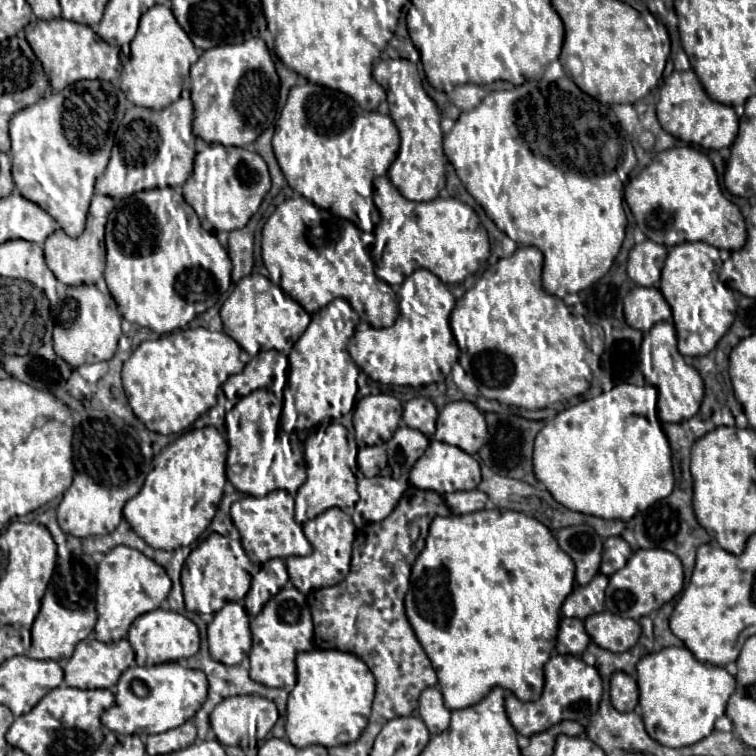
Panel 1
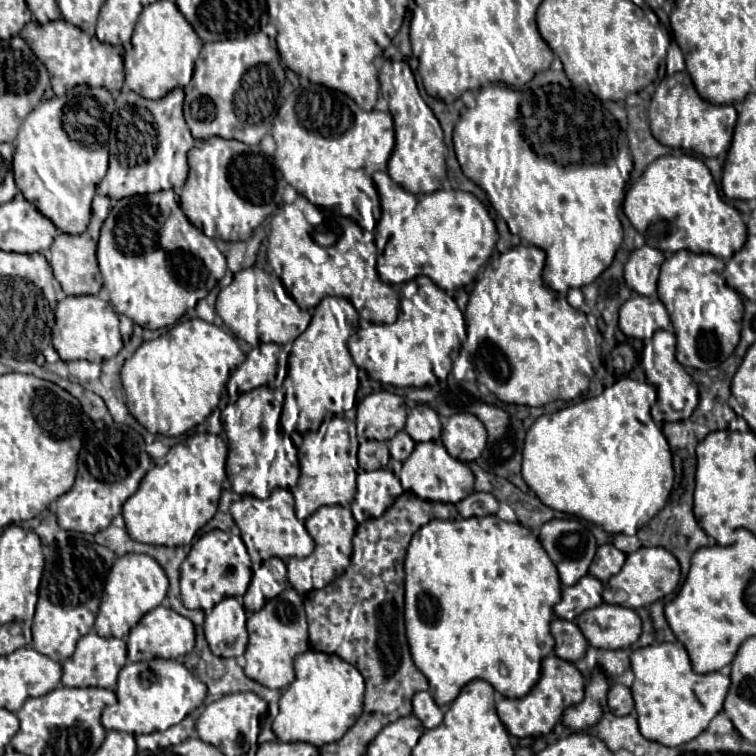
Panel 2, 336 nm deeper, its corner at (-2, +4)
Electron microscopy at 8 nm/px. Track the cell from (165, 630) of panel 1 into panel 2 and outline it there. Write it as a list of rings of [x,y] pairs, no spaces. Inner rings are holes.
[[[162,605],[148,611],[128,635],[128,661],[146,661],[146,659],[156,659],[156,657],[178,659],[178,657],[188,655],[192,649],[194,649],[192,621]]]

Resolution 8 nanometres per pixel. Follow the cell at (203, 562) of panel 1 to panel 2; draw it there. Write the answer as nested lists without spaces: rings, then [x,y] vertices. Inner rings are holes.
[[[214,529],[198,537],[190,553],[180,565],[182,603],[188,609],[210,611],[224,597],[242,597],[252,578],[252,563],[246,546],[239,535]]]

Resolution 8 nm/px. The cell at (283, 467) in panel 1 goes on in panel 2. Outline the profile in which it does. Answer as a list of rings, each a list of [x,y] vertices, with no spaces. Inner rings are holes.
[[[238,398],[238,400],[233,403],[227,405],[221,412],[221,419],[223,422],[223,429],[228,438],[228,455],[226,460],[226,473],[227,477],[231,483],[232,491],[236,492],[240,495],[254,495],[254,497],[258,497],[259,499],[265,499],[269,497],[272,490],[275,488],[285,488],[292,489],[297,485],[299,476],[300,476],[300,467],[298,461],[298,450],[296,445],[292,441],[292,437],[286,435],[281,429],[280,425],[280,416],[281,416],[282,408],[278,408],[275,406],[268,398]]]

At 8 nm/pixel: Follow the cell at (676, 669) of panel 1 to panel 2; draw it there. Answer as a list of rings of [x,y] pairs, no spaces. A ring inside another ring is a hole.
[[[656,643],[648,647],[640,647],[630,655],[634,683],[632,695],[636,701],[638,725],[640,733],[668,747],[678,747],[686,741],[698,737],[712,717],[722,711],[722,703],[726,699],[730,677],[722,673],[694,673],[690,665],[690,657],[680,643]]]

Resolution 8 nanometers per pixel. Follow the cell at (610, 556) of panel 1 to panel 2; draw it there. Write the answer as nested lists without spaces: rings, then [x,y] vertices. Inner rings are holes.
[[[612,543],[600,545],[596,551],[596,557],[590,565],[590,575],[598,577],[602,583],[606,583],[612,575],[616,575],[622,569],[624,561],[626,561],[626,555],[620,549],[616,549]]]

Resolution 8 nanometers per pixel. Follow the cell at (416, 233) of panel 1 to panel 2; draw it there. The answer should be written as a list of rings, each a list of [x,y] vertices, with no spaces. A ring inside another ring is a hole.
[[[374,173],[372,179],[381,204],[380,221],[374,229],[376,247],[384,249],[378,259],[380,279],[390,285],[400,285],[422,273],[444,291],[470,285],[498,241],[496,225],[490,221],[486,207],[466,191],[440,189],[428,195],[408,197],[408,191],[394,183],[388,173]]]

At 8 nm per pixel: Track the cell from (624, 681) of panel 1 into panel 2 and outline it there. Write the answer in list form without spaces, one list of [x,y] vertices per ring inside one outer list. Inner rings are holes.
[[[614,683],[608,691],[608,707],[614,715],[628,715],[634,709],[632,691],[622,683]]]

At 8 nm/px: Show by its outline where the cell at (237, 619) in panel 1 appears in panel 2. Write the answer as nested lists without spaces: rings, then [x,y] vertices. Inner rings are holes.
[[[226,597],[220,601],[204,621],[206,641],[218,657],[240,657],[248,645],[246,629],[247,613],[234,599]]]

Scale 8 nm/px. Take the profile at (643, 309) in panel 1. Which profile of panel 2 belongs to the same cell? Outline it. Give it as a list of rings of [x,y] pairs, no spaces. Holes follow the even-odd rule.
[[[634,295],[620,307],[620,329],[633,339],[650,339],[658,329],[668,329],[670,317],[656,295]]]

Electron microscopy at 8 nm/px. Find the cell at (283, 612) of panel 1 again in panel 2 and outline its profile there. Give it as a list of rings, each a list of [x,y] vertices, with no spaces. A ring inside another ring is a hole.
[[[286,587],[278,597],[248,615],[246,621],[250,643],[246,647],[246,675],[268,689],[284,689],[294,681],[294,657],[310,649],[308,625],[304,615],[304,599],[292,587]]]

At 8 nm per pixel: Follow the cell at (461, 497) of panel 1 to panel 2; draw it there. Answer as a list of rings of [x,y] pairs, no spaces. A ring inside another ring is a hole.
[[[470,493],[466,499],[456,503],[458,513],[462,517],[484,517],[484,515],[494,515],[498,511],[498,501],[490,493]]]

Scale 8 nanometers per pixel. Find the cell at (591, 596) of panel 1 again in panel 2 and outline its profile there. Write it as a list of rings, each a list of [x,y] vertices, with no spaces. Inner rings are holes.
[[[586,575],[576,585],[564,587],[560,603],[554,605],[554,613],[562,619],[574,621],[586,609],[594,609],[602,605],[602,591],[604,591],[604,585],[596,577]]]

